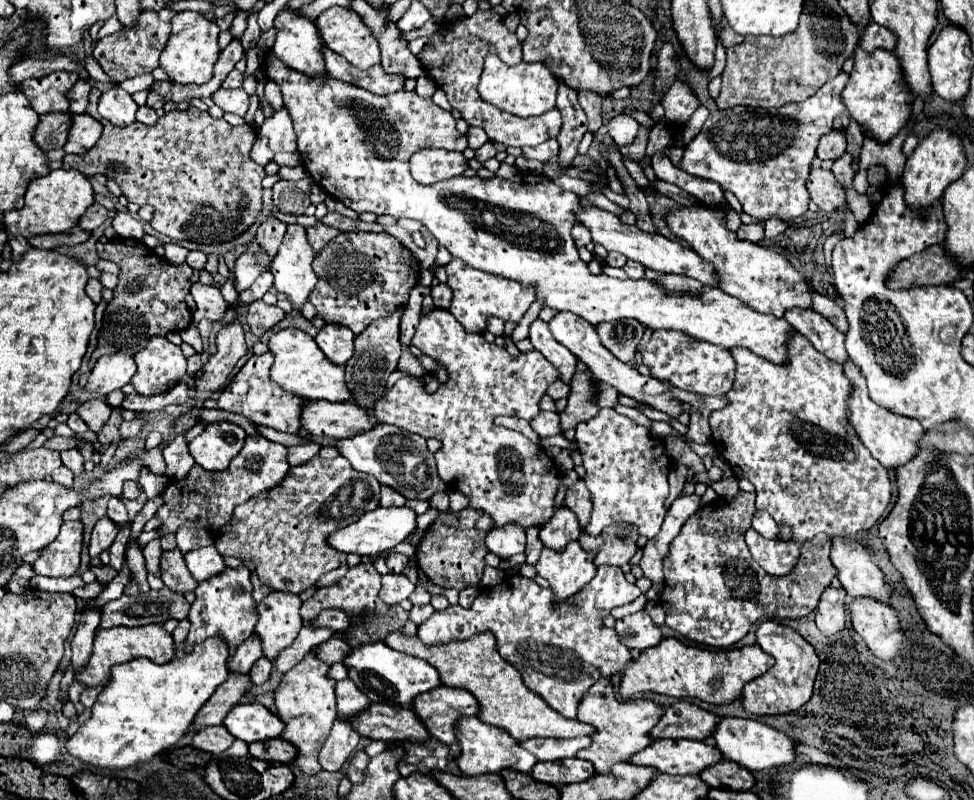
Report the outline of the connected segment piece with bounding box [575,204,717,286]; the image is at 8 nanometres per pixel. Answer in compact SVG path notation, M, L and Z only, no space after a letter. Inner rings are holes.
M579 204L579 210L577 210L575 218L577 218L579 224L583 224L583 226L591 232L593 242L605 246L605 250L609 250L609 252L621 252L621 254L625 254L629 260L641 262L645 268L651 268L651 270L657 270L657 272L685 274L685 276L691 276L691 278L699 280L701 284L717 286L717 284L715 284L713 266L707 264L707 262L703 262L687 244L679 244L679 242L669 240L669 238L665 238L665 236L661 236L661 234L657 234L657 232L649 234L649 232L639 230L637 226L623 224L619 216L615 216L613 212L601 210L601 208L597 208L597 206L583 206L583 204Z

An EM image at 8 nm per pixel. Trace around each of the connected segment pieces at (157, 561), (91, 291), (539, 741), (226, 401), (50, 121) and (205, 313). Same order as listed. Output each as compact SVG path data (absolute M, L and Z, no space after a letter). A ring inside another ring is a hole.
M159 538L151 540L145 548L143 548L143 556L145 556L145 562L147 562L147 570L159 578L159 566L161 566L161 542Z
M89 278L89 282L87 282L87 296L97 304L97 302L101 302L101 282L97 280L97 278Z
M590 737L563 738L531 738L521 742L525 750L529 750L537 760L555 762L565 758L575 758L581 748L591 746Z
M261 354L261 356L251 356L245 366L235 374L235 378L229 382L227 388L221 390L221 396L217 398L217 406L221 410L229 410L235 414L241 414L249 420L253 420L255 424L263 424L267 428L279 430L279 432L289 432L289 434L297 434L301 424L299 424L299 416L301 416L301 406L303 406L303 398L285 392L281 386L277 386L271 378L269 378L269 368L273 364L273 354Z
M65 112L65 114L43 114L43 116L39 116L39 124L35 128L33 140L43 152L63 148L63 144L67 140L69 126L71 126L69 112Z
M193 282L191 296L197 305L197 310L192 315L191 325L197 326L204 318L209 318L209 320L221 320L223 318L223 314L227 310L227 302L223 300L219 288L205 286L201 282Z

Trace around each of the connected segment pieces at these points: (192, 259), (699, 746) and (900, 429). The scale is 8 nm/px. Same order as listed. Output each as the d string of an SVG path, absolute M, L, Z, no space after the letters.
M193 250L187 260L185 260L193 270L203 270L205 268L205 262L207 262L207 254L201 252L201 250Z
M655 740L651 746L635 754L629 762L653 766L665 774L701 774L707 766L723 762L713 744L701 740Z
M847 358L845 366L845 376L851 380L851 398L849 398L849 422L855 428L857 436L861 438L861 442L869 448L871 456L877 458L883 466L887 468L897 468L905 462L909 462L915 452L917 452L917 442L923 436L923 426L919 422L915 422L913 418L903 418L899 414L891 414L891 410L883 410L883 406L875 406L875 402L871 402L871 396L867 394L867 384L863 374L859 374L859 366L851 364L851 358Z

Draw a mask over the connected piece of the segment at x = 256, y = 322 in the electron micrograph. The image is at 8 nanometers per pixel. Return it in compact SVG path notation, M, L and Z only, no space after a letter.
M261 300L249 304L249 310L247 310L247 324L251 328L251 332L255 336L263 336L271 326L275 326L281 318L285 316L285 312L277 306L269 306Z

